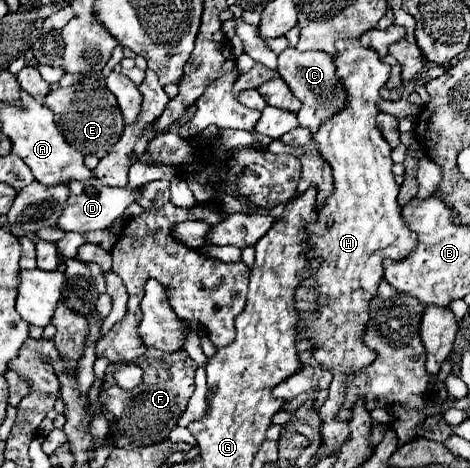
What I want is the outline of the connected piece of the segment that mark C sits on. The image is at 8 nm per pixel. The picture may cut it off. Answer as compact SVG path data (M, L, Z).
M286 49L278 55L278 73L290 87L290 91L300 99L302 107L296 113L302 127L310 129L310 133L316 133L316 129L328 121L340 105L344 105L344 85L340 85L340 79L336 77L336 65L334 59L328 53L322 51L296 51Z

